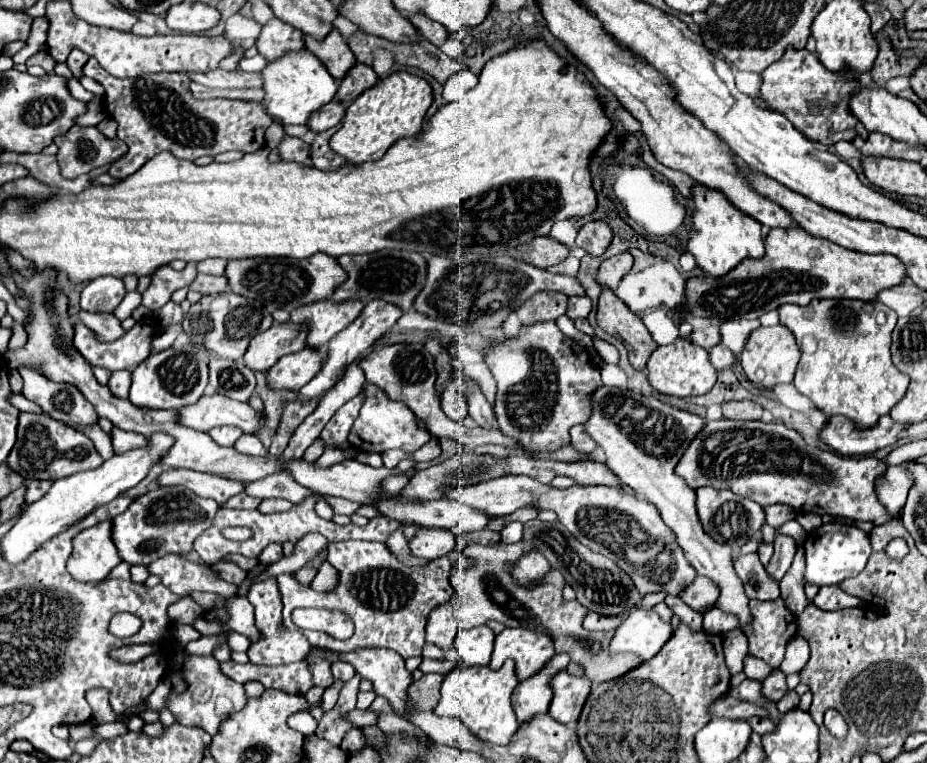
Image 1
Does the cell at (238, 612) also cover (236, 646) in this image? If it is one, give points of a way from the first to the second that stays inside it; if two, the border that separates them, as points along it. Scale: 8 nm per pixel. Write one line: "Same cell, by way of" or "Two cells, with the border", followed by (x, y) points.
Two cells, with the border (229, 629), (234, 630), (235, 632), (240, 632), (245, 636), (248, 636), (252, 640), (252, 642)

